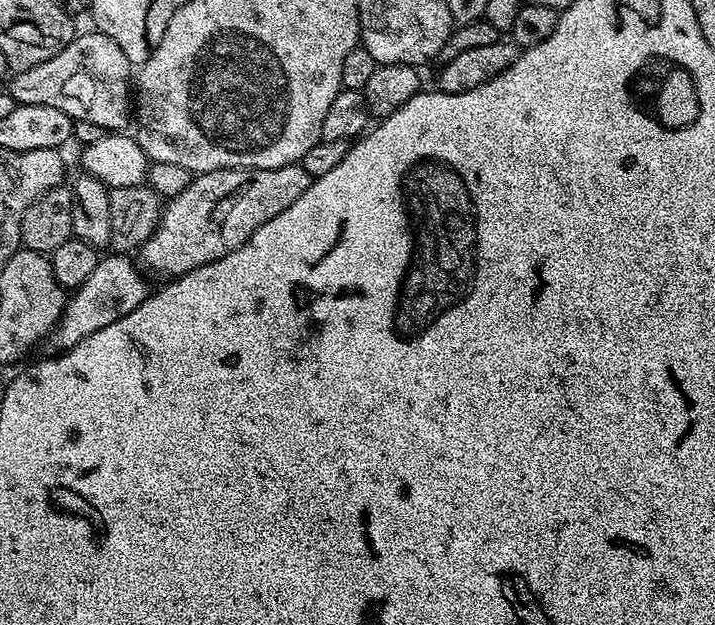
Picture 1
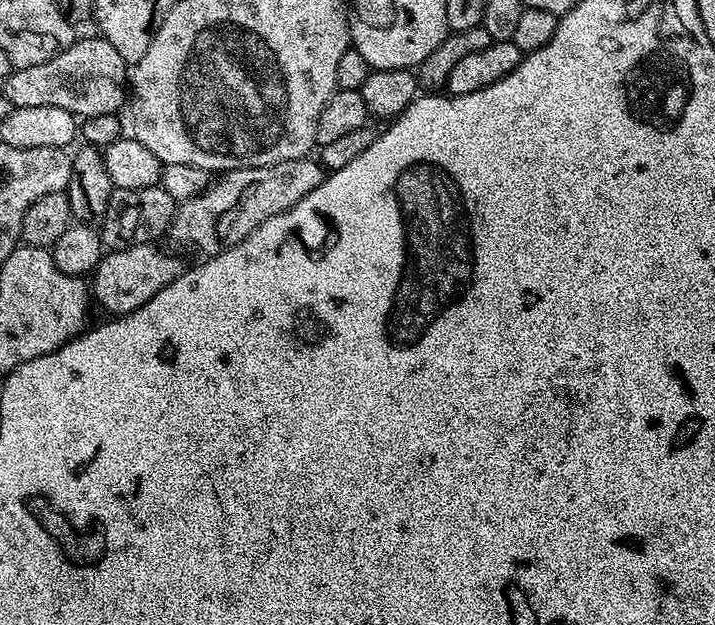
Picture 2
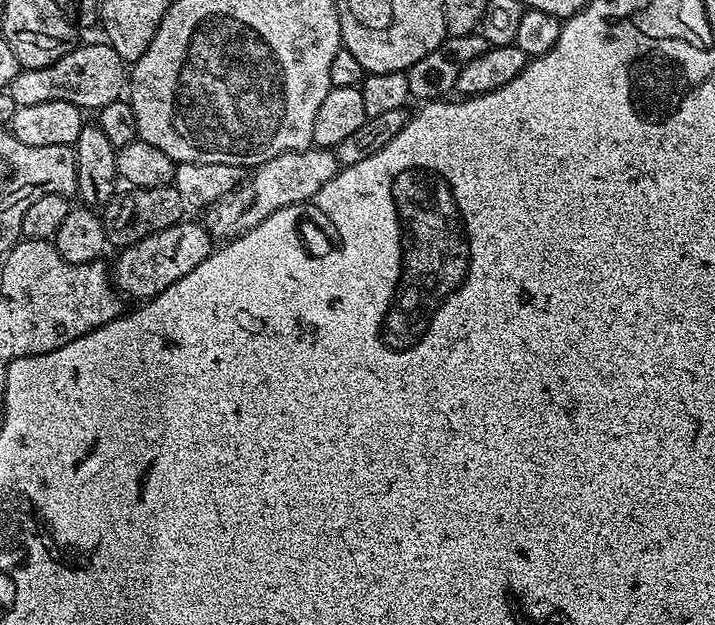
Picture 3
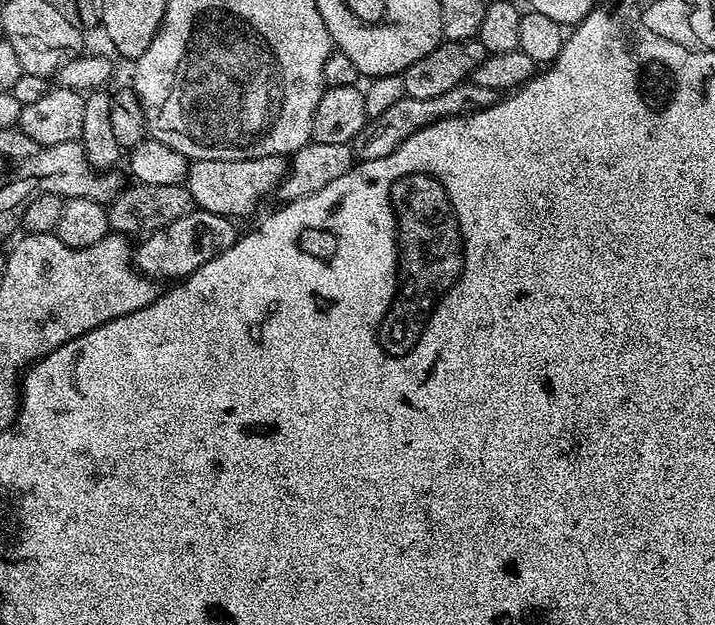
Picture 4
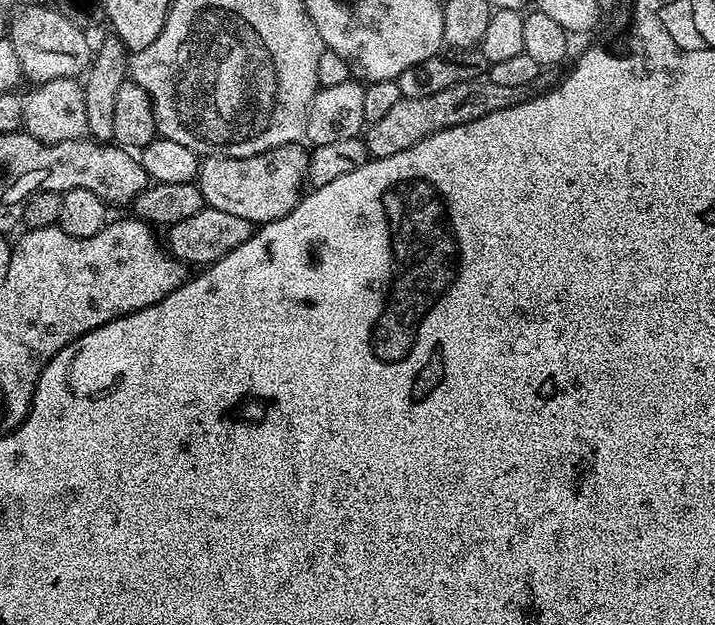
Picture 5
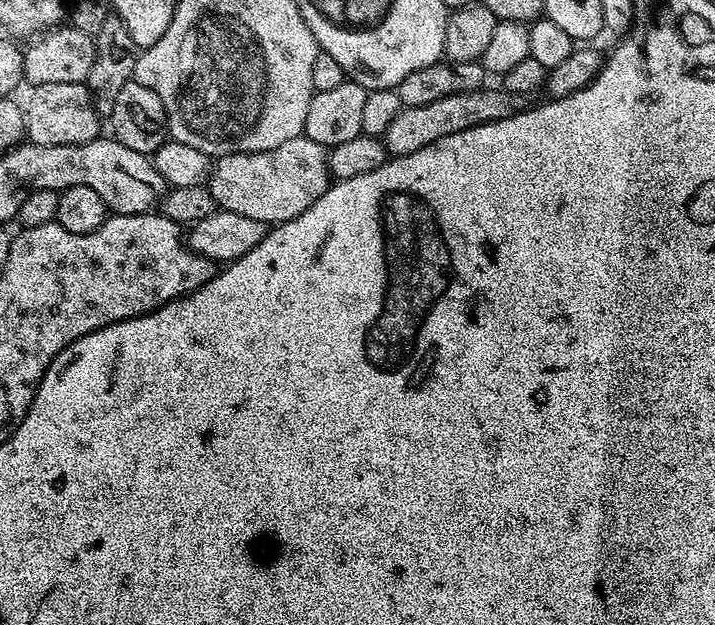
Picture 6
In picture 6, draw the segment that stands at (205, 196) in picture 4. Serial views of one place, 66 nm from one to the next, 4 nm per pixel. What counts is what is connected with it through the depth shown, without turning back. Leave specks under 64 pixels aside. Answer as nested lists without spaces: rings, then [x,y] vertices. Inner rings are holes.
[[[308,136],[290,138],[282,146],[274,146],[261,152],[235,152],[219,157],[212,165],[212,171],[206,181],[206,187],[212,191],[217,209],[234,214],[246,214],[246,218],[258,218],[258,222],[269,226],[284,223],[301,216],[307,208],[314,206],[318,198],[330,186],[328,170],[328,152],[318,142]]]

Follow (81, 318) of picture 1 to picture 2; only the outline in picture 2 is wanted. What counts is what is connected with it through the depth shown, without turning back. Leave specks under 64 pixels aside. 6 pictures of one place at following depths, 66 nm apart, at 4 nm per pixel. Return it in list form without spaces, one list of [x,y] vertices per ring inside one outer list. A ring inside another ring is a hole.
[[[155,243],[139,244],[117,252],[108,250],[101,255],[99,266],[90,276],[90,292],[95,303],[97,300],[108,311],[109,317],[125,316],[138,310],[150,302],[158,290],[170,286],[170,282],[180,276],[182,265],[179,258],[156,247],[160,246]]]

